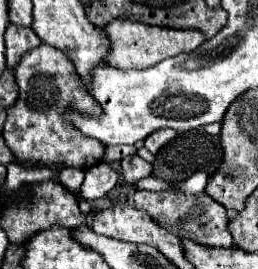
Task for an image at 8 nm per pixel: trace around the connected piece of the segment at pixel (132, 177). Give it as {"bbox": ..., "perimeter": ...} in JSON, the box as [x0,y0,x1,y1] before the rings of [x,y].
{"bbox":[122,154,152,184],"perimeter":[[[138,154],[134,156],[126,156],[122,158],[122,174],[124,174],[124,180],[128,184],[134,184],[136,180],[140,178],[146,178],[152,174],[152,164],[148,164],[146,160],[142,160]]]}

